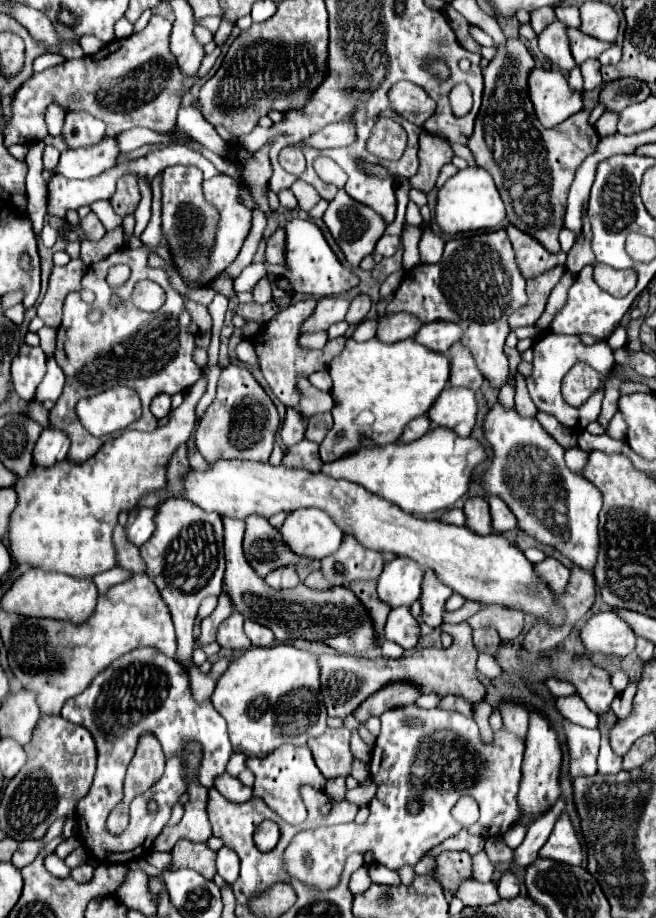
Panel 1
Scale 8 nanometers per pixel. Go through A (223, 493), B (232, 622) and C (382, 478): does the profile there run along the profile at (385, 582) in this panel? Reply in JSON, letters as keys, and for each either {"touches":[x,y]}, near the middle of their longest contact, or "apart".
{"A":{"touches":[413,560]},"B":"apart","C":"apart"}

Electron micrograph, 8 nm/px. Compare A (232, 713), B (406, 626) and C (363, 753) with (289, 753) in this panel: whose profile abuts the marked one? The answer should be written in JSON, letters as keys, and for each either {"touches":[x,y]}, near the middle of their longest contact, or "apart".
{"A":{"touches":[276,747]},"B":"apart","C":"apart"}

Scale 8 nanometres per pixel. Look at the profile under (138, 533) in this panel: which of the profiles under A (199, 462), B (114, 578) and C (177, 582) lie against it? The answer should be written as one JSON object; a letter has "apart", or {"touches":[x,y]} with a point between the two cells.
{"A":"apart","B":"apart","C":{"touches":[154,528]}}

